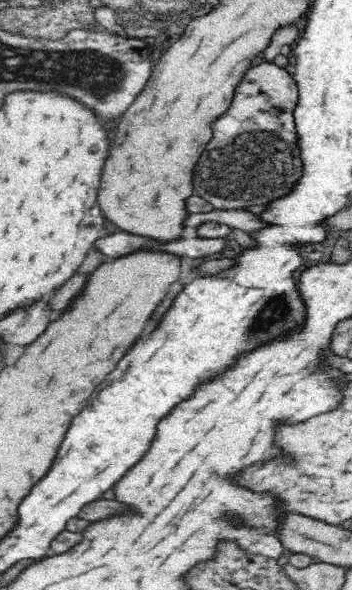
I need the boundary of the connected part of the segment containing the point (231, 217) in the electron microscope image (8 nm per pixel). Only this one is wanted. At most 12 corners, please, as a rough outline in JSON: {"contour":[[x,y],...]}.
{"contour":[[212,209],[188,215],[184,227],[226,223],[252,233],[265,228],[259,215],[243,209]]}

